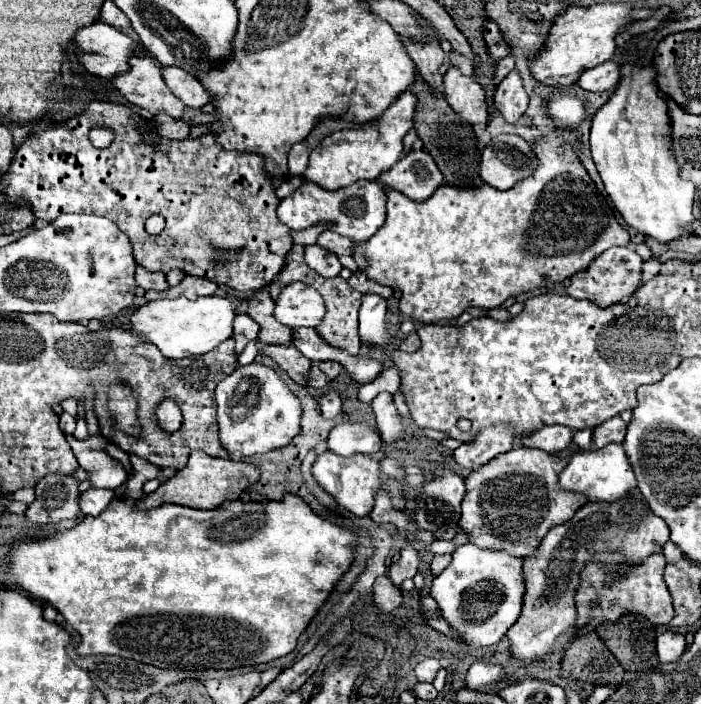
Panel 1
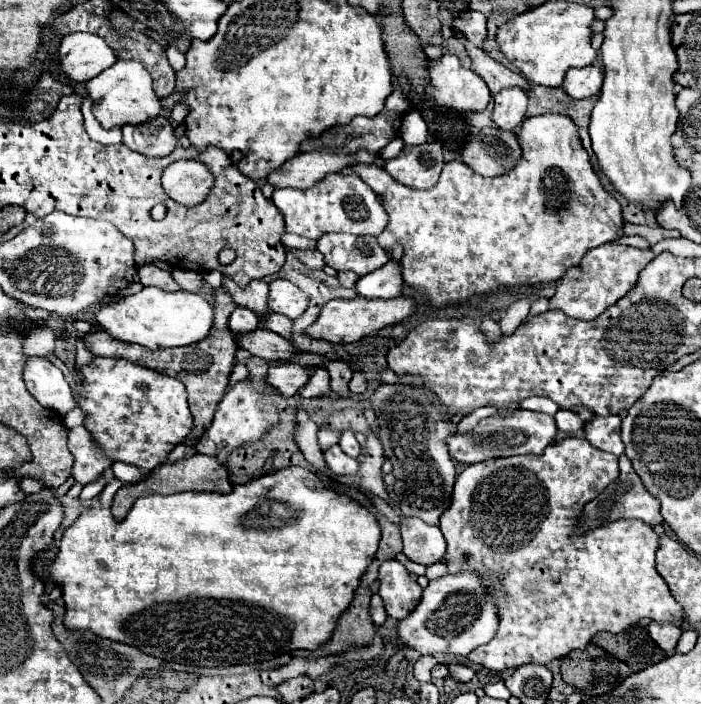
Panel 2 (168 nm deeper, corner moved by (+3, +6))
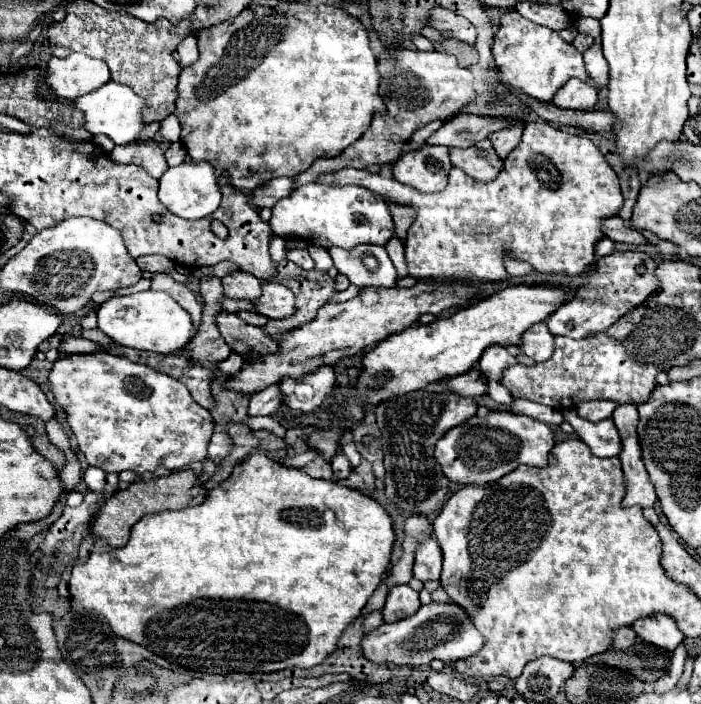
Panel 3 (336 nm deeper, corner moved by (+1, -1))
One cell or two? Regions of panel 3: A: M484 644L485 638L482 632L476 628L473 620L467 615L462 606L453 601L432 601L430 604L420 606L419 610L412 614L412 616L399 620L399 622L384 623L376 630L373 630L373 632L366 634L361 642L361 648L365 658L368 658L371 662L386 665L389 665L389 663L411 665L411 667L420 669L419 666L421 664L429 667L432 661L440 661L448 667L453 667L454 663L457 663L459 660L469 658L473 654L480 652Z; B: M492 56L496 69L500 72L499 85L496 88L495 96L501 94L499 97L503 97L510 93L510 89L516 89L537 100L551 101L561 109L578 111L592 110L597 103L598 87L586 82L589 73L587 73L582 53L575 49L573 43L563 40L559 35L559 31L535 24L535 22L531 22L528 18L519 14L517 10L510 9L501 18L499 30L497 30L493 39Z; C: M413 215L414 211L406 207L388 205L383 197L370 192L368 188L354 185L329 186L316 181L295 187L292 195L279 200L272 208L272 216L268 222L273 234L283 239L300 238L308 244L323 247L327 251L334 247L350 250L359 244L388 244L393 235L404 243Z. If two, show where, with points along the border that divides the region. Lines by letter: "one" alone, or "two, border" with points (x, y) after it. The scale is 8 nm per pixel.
A: one
B: two, border (585, 81), (578, 77), (570, 78), (552, 96), (551, 100)
C: two, border (390, 205), (389, 212), (393, 220), (394, 234)

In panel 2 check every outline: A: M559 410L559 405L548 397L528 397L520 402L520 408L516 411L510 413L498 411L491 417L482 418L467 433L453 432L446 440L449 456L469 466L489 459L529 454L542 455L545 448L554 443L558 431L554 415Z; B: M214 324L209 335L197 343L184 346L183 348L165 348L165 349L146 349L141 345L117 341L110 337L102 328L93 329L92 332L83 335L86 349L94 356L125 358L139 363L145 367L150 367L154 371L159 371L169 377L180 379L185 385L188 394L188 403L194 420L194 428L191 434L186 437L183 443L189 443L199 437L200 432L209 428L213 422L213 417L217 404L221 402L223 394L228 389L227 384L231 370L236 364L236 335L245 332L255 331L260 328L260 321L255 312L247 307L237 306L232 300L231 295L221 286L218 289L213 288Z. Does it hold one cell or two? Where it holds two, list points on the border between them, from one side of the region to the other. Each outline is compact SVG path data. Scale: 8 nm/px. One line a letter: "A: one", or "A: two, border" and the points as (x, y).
A: two, border (520, 408), (545, 412), (553, 416)
B: two, border (238, 306), (230, 313), (227, 321), (230, 330), (235, 335)

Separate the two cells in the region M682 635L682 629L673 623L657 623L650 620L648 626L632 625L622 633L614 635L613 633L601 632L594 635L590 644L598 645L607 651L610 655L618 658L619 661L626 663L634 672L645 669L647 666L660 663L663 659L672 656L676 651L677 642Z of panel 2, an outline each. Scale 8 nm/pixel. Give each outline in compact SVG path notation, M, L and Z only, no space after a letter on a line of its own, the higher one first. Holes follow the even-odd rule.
M650 620L646 629L649 632L649 636L651 636L651 640L655 641L662 651L666 651L668 656L672 656L675 653L677 642L682 635L680 626L673 623L657 623Z
M637 625L630 626L618 635L598 633L594 635L590 644L602 647L610 655L626 663L634 672L668 658L667 652L662 651L655 641L651 640L647 629Z

